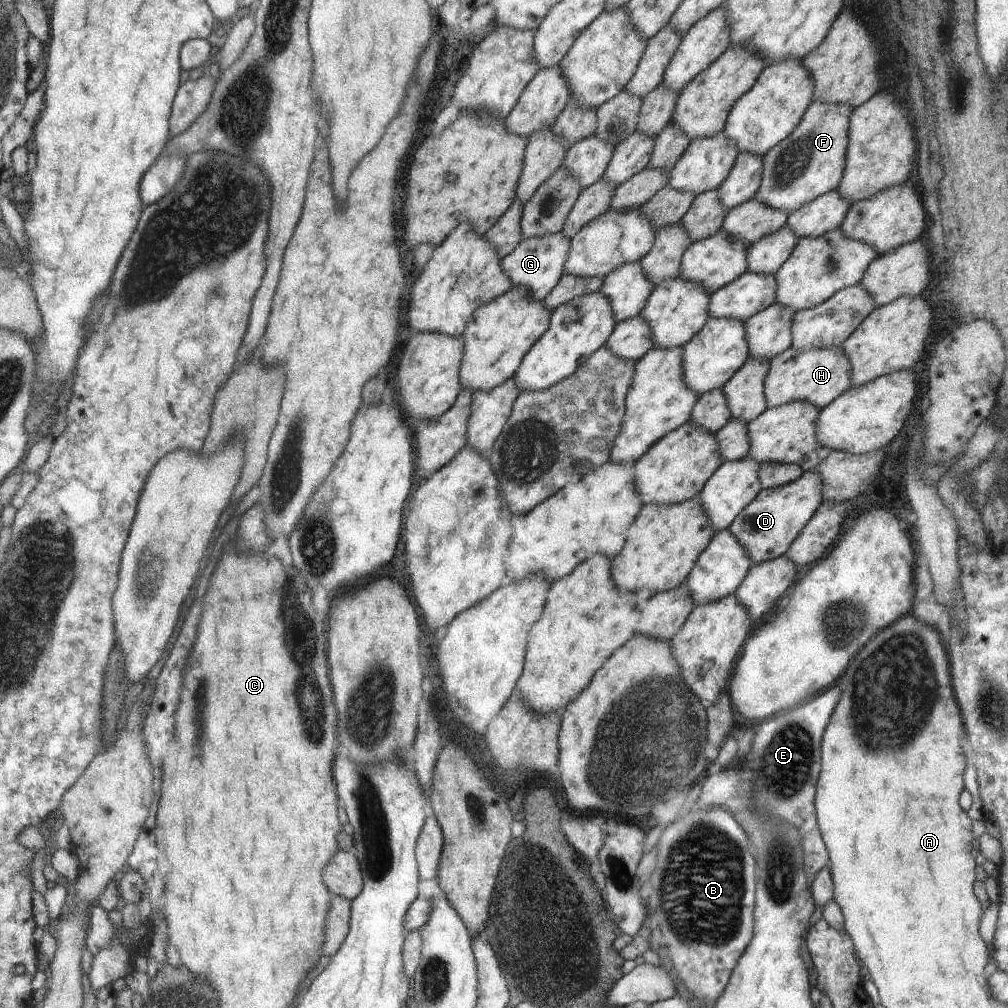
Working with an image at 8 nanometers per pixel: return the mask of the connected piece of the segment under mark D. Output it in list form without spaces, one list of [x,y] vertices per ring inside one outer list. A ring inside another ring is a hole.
[[[812,470],[803,471],[802,478],[798,478],[792,483],[786,483],[782,487],[773,489],[762,489],[759,496],[740,511],[738,518],[727,530],[730,530],[732,536],[747,550],[747,556],[751,558],[752,566],[767,563],[768,560],[786,555],[786,552],[791,549],[791,545],[802,535],[803,529],[811,521],[812,515],[822,506],[822,502],[823,480]]]

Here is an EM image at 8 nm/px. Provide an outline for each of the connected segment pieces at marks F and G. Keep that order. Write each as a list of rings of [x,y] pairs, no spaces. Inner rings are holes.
[[[812,102],[795,130],[763,156],[762,186],[755,199],[790,214],[836,190],[846,170],[852,114],[852,105]]]
[[[563,231],[554,235],[544,235],[530,239],[522,239],[516,248],[502,259],[505,273],[511,277],[513,287],[526,287],[529,295],[538,300],[544,300],[559,284],[565,264],[570,254],[570,240]]]

